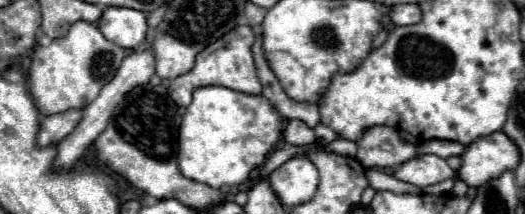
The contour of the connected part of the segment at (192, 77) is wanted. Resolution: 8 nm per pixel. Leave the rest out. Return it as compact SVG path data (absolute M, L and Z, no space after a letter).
M249 26L233 28L223 38L209 44L201 54L197 54L193 70L171 80L169 96L179 106L189 106L193 90L201 88L201 86L225 86L225 88L231 88L231 90L237 90L237 92L243 92L243 94L251 94L251 96L261 94L261 84L255 76L255 66L253 66L253 56L251 56L253 40L255 40L255 34Z

